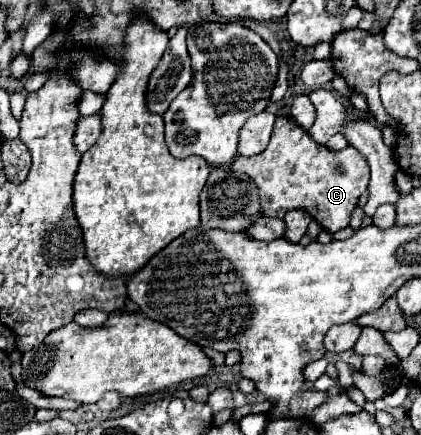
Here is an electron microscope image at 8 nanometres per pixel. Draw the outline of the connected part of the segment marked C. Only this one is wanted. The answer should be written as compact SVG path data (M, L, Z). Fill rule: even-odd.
M288 116L276 118L270 144L264 152L248 158L238 156L232 162L232 170L248 174L256 182L264 216L284 218L288 210L304 208L328 232L338 232L350 224L350 214L358 206L358 198L366 192L370 180L370 168L354 146L340 152L318 146L308 132Z

